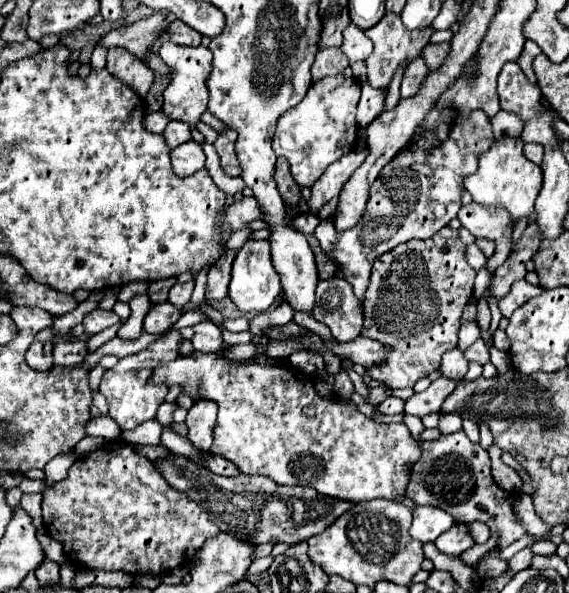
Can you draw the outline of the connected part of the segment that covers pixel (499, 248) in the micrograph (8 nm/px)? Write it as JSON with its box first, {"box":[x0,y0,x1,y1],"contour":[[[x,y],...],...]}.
{"box":[457,203,513,273],"contour":[[[471,203],[463,207],[457,215],[461,225],[475,237],[485,237],[495,241],[495,253],[487,259],[486,267],[495,273],[497,267],[501,267],[509,257],[509,247],[511,247],[511,229],[513,223],[505,209],[499,207],[483,207],[479,203]]]}

